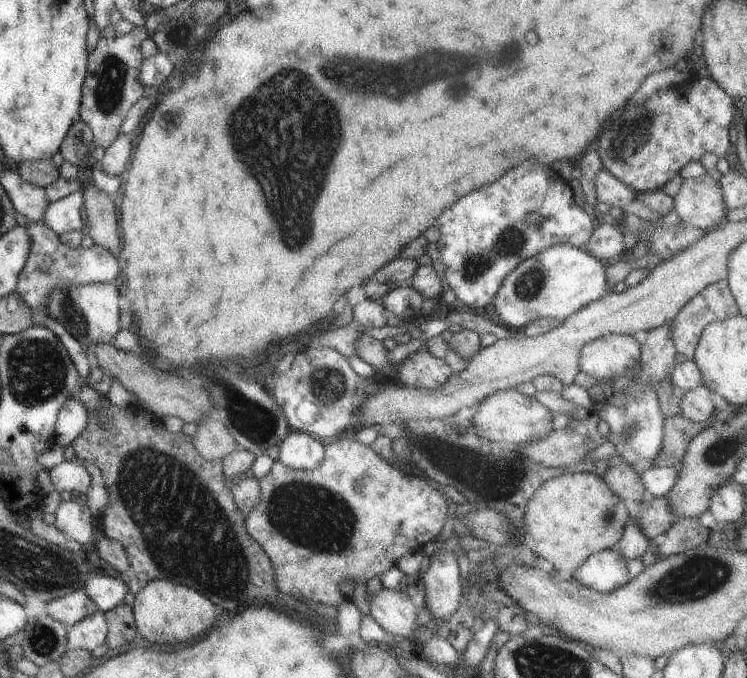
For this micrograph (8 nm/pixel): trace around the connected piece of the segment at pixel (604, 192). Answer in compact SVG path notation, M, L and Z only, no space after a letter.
M602 169L596 176L597 202L604 202L612 206L624 209L632 201L636 200L637 193L633 188L627 187L614 175Z

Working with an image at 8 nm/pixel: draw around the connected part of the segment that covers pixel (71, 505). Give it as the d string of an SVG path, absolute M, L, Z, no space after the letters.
M73 498L60 505L56 510L53 525L66 534L68 540L86 544L94 539L92 514L86 504L75 501Z

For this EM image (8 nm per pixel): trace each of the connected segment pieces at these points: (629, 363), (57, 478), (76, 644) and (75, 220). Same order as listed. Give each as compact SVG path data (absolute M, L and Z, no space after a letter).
M607 334L585 344L581 348L579 358L581 381L586 383L590 378L594 380L615 379L624 375L629 369L634 369L635 365L641 367L641 344L632 335L617 334Z
M64 459L57 466L47 470L54 488L58 492L68 490L74 494L86 494L90 488L92 477L81 463Z
M97 610L88 615L74 626L69 627L67 632L67 650L86 649L92 652L98 646L104 644L107 639L107 622L105 613Z
M74 191L60 200L50 203L43 222L58 236L66 231L81 231L86 226L82 218L83 191Z

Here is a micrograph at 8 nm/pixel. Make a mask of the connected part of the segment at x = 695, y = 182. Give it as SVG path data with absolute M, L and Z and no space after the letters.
M706 174L684 179L678 194L672 198L672 208L678 213L682 224L692 225L701 229L712 229L722 224L726 218L727 208L723 201L721 182Z

